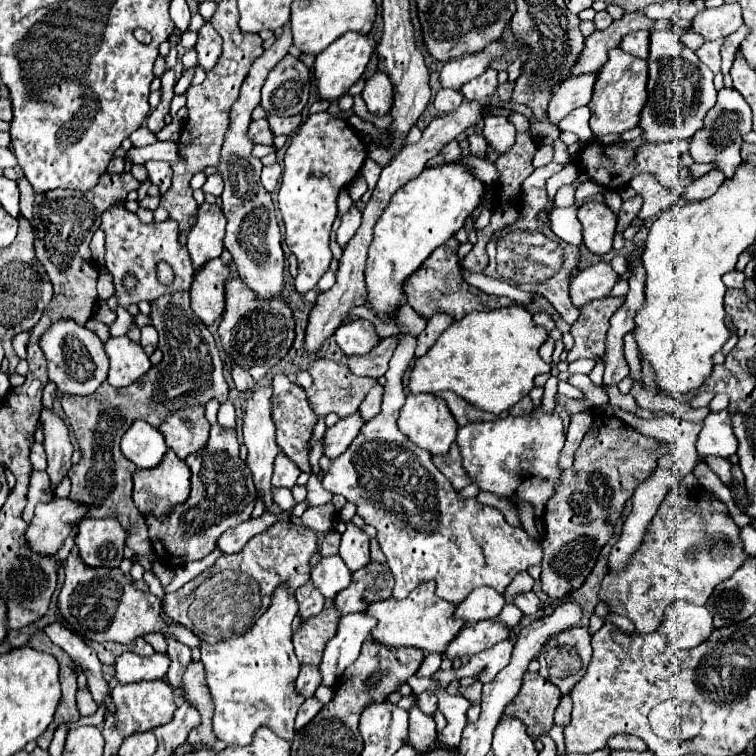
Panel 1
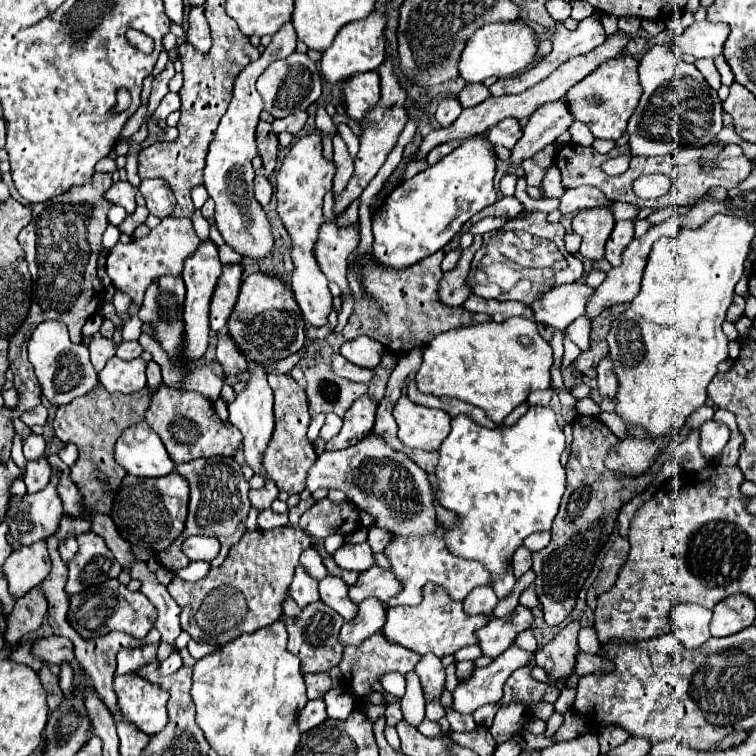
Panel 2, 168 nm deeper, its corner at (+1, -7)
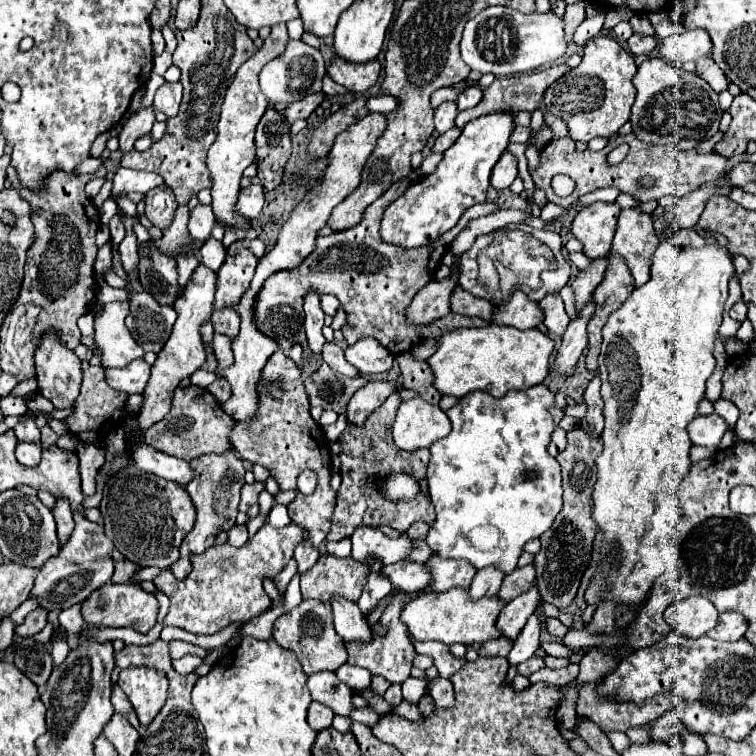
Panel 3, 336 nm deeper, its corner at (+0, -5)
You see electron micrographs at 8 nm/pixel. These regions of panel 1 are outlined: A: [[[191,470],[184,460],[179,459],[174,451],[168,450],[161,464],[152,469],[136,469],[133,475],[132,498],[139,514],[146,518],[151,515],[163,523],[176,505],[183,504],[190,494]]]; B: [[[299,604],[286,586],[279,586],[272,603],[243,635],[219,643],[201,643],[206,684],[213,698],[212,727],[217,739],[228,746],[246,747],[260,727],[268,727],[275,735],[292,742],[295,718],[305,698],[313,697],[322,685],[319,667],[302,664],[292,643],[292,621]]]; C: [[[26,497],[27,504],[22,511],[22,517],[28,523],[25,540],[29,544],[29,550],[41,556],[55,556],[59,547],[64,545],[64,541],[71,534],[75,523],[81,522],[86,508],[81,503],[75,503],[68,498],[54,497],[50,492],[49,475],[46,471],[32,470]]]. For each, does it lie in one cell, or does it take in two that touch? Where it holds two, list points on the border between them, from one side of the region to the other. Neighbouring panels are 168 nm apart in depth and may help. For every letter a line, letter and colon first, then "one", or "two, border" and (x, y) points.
A: one
B: two, border (302, 664), (295, 679), (295, 687), (305, 697)
C: two, border (54, 497), (46, 502), (39, 502), (34, 507), (28, 524)

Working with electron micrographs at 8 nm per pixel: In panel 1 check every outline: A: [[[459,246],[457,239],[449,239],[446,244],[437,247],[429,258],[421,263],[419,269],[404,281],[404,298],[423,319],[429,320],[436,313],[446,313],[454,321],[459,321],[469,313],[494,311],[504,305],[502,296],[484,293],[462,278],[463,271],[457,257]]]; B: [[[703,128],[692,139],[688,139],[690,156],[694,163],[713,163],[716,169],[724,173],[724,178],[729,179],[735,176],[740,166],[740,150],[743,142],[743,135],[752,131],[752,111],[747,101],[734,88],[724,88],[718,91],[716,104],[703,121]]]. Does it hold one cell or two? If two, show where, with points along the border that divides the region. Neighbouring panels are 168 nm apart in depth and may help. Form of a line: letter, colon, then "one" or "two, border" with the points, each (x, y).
A: one
B: one

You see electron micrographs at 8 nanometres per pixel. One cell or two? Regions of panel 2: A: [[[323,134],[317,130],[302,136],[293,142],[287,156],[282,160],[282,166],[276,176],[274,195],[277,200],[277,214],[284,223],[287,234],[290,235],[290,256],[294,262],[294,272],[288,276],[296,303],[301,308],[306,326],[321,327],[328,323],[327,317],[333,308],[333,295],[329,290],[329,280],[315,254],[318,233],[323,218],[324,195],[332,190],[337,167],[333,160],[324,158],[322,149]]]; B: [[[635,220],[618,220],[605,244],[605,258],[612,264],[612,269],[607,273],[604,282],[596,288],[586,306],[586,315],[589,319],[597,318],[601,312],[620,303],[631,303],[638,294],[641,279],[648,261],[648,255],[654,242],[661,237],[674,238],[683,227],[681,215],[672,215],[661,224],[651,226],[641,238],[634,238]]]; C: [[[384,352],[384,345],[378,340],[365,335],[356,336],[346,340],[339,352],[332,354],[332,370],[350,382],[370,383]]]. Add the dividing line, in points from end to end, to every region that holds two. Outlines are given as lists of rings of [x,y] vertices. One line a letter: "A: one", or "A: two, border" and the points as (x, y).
A: one
B: two, border (634, 238), (621, 253), (620, 262), (613, 267)
C: two, border (338, 352), (352, 363), (374, 369)

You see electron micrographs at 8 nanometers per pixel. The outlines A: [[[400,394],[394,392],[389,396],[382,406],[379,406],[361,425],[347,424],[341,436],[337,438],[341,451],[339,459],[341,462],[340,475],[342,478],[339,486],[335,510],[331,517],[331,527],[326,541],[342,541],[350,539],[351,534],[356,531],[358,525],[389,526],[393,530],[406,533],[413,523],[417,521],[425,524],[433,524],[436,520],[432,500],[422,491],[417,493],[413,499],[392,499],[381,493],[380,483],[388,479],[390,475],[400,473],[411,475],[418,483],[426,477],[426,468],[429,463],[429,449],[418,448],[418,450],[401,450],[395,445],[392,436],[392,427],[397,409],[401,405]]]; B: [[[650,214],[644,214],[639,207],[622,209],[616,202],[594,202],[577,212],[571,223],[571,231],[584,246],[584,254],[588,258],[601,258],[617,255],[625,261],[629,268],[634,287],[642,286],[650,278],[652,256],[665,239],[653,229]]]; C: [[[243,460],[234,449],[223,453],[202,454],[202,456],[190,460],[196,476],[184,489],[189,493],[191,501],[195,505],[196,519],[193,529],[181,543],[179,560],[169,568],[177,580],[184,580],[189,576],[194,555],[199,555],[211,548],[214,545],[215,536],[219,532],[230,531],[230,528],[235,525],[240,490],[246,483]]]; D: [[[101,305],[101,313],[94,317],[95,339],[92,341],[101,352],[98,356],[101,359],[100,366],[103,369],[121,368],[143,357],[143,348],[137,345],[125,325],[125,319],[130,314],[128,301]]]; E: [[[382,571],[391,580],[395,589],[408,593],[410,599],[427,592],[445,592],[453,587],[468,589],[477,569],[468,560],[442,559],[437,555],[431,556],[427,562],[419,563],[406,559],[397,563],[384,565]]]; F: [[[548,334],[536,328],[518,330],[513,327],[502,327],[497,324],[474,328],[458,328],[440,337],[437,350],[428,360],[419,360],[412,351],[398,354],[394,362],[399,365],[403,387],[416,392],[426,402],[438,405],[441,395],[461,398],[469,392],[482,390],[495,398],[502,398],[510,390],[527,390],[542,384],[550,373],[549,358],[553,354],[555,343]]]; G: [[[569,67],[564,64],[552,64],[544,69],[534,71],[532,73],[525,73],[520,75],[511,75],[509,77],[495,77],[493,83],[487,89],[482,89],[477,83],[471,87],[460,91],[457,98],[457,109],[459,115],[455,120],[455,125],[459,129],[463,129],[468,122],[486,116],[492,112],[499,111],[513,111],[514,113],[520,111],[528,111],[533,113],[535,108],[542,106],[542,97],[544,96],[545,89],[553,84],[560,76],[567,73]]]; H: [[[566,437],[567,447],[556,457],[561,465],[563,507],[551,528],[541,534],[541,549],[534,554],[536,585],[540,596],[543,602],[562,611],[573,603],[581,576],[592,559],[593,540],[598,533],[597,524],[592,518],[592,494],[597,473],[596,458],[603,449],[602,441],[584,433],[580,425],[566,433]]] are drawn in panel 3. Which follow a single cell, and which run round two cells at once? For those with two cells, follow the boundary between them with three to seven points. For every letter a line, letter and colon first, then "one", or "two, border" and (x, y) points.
A: one
B: two, border (622, 209), (616, 221), (616, 228), (609, 248), (610, 254)
C: one
D: one
E: two, border (424, 562), (432, 574), (431, 583), (420, 591), (408, 593)
F: two, border (426, 360), (432, 369), (433, 385), (441, 394)
G: two, border (484, 89), (481, 99), (474, 106), (460, 111)
H: one

